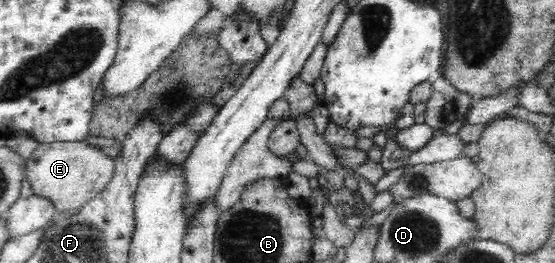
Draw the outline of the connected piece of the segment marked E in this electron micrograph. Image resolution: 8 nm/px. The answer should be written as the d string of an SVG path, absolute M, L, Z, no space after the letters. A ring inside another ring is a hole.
M86 141L40 143L25 161L25 176L32 191L53 203L56 212L76 212L94 199L114 175L114 159Z

